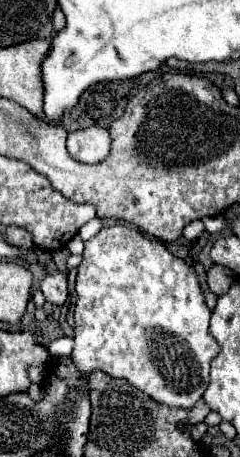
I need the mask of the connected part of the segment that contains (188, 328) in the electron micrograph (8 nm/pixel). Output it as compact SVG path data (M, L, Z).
M112 225L112 227L104 227L96 237L88 239L84 243L84 253L82 253L82 263L78 265L78 275L76 275L76 309L74 309L74 351L72 351L72 361L76 365L76 369L84 375L88 375L94 369L100 369L104 373L108 373L110 377L116 379L126 379L130 385L142 389L148 397L152 397L154 401L170 407L170 409L192 409L204 395L206 385L208 385L208 369L210 369L210 361L218 355L218 345L216 341L210 337L208 333L208 325L210 325L210 309L206 307L204 301L204 293L200 289L200 283L196 279L196 271L192 265L184 263L182 259L178 259L176 255L172 255L164 245L160 243L152 243L148 241L144 235L140 235L138 229L126 227L126 225Z

